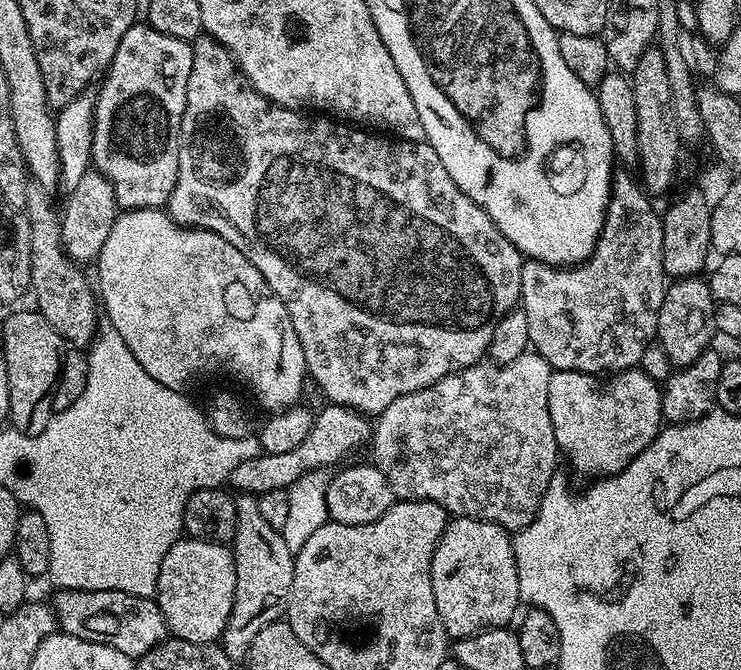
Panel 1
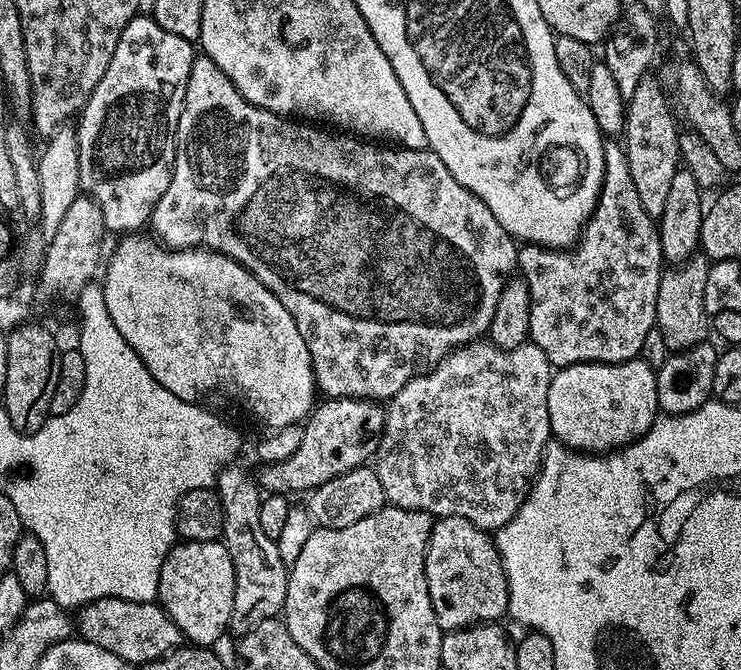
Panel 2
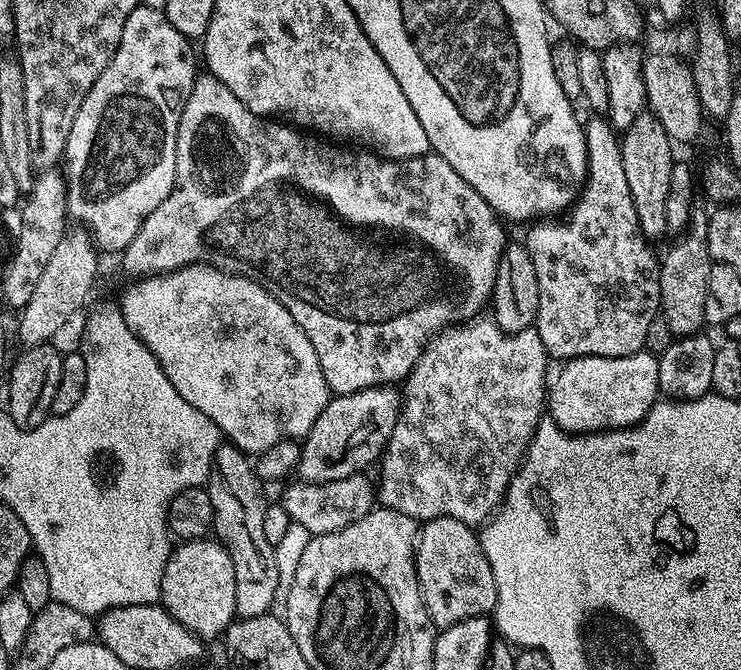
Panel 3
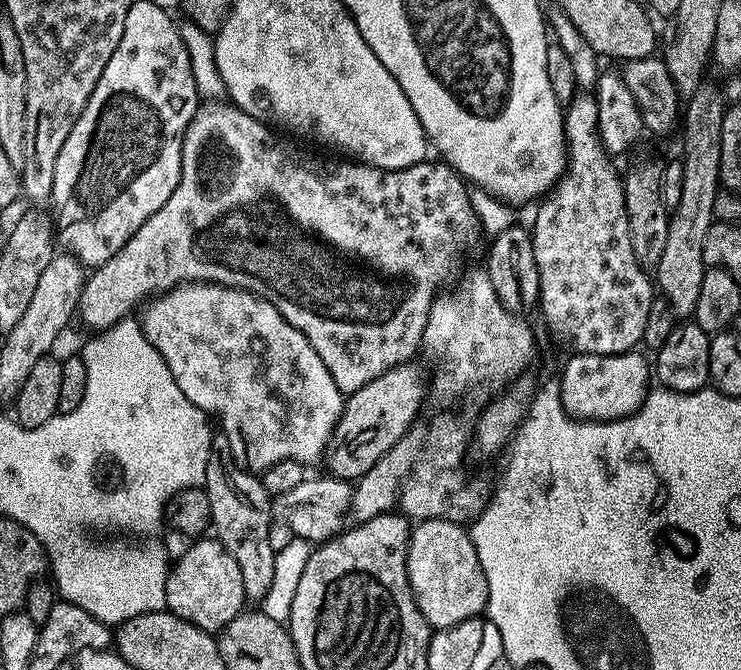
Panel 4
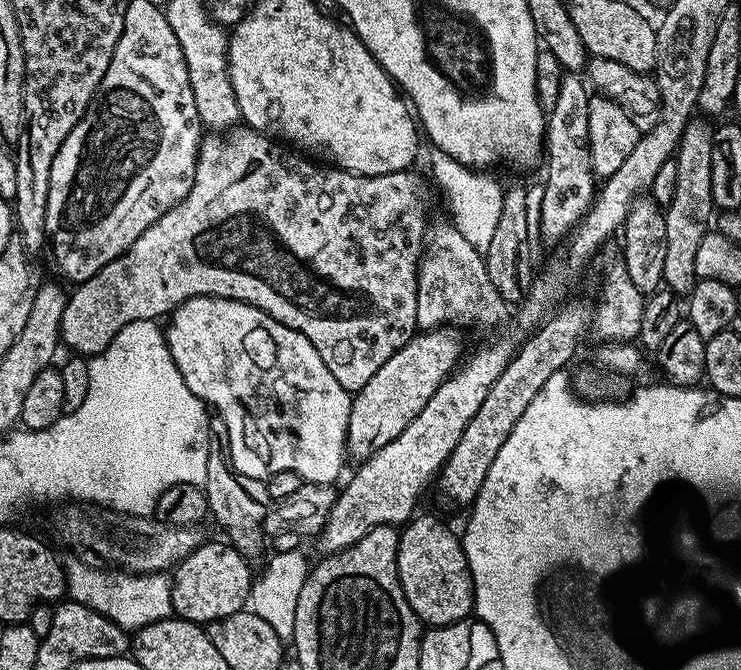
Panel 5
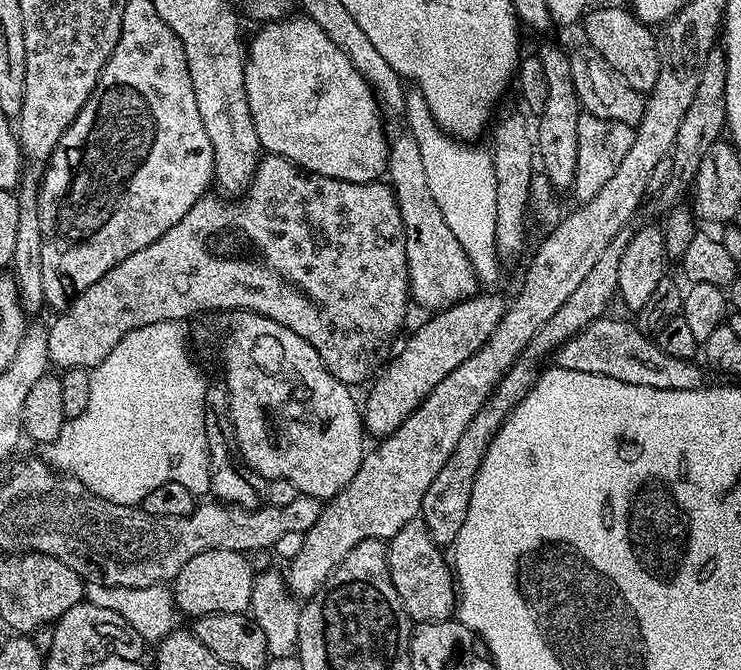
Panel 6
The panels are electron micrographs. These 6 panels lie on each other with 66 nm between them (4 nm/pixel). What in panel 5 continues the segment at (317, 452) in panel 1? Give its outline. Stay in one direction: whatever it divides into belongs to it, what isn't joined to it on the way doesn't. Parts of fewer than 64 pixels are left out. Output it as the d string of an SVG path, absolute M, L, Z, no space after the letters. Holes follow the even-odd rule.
M456 326L417 331L412 340L406 342L406 346L378 366L378 374L366 382L361 392L352 396L346 452L351 459L353 456L353 461L370 458L382 450L386 442L394 442L394 438L398 438L398 434L402 434L402 430L406 430L406 426L410 426L410 422L422 414L422 406L434 398L434 390L438 390L438 386L451 377L465 355L460 332L461 329Z

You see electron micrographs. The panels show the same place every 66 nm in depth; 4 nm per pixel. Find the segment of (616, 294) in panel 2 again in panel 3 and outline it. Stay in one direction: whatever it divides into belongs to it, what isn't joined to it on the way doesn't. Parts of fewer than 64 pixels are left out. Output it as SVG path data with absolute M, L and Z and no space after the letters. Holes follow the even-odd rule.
M596 114L591 118L592 121L587 121L584 124L588 176L584 180L584 186L580 190L576 203L567 209L568 220L562 221L561 224L555 224L557 222L555 219L541 219L539 222L533 223L531 225L533 228L522 237L524 249L530 254L530 262L534 262L534 274L538 274L538 314L534 327L538 338L542 338L542 346L548 352L549 357L553 361L560 360L559 362L577 360L583 356L618 358L619 356L629 356L635 352L643 352L645 351L646 332L660 312L660 260L652 253L653 245L648 237L642 234L642 226L638 226L638 213L634 211L634 198L630 198L630 185L626 183L626 170L622 170L622 154L617 133L603 115Z

